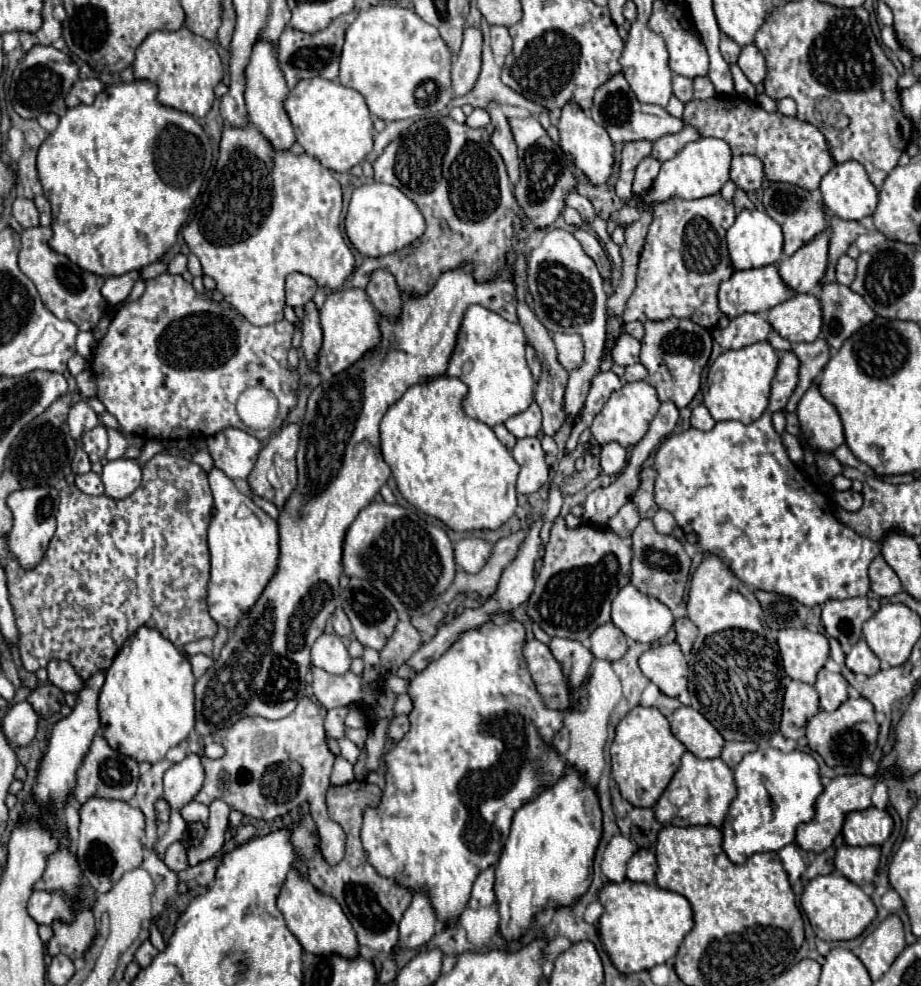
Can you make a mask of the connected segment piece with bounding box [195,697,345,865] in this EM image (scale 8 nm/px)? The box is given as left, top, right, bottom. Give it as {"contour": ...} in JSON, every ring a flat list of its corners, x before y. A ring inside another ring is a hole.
{"contour":[[303,697,295,711,279,721,259,717,239,719,235,727,215,731,213,741,225,747,225,755,215,761,201,757,205,767,205,783,195,795,195,801,209,805,213,799,223,799,233,809,265,821,287,815,295,811,303,801,309,801,311,815,321,835,323,859,327,859,331,865,343,859,343,829,327,817,325,807,325,793,331,785,329,775,335,763,335,755,327,747,323,715,317,703]]}

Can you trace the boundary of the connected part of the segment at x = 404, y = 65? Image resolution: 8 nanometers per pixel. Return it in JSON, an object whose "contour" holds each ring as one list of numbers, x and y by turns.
{"contour":[[369,7,347,27,339,65,339,81,359,91,373,115,385,123,443,111,453,99,451,53,439,31,419,19,413,9]]}

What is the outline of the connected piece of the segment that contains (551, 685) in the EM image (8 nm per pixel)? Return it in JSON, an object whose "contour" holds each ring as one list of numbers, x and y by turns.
{"contour":[[531,639,527,641,523,655,545,705,549,709,567,711,571,707,571,687,563,675,561,663,551,655,551,649,545,643]]}

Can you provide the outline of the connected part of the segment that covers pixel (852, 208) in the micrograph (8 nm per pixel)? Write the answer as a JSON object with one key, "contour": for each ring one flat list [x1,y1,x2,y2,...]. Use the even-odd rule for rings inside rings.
{"contour":[[859,161,835,165,821,179,821,193,825,207,839,219,859,221,877,207,877,189]]}

